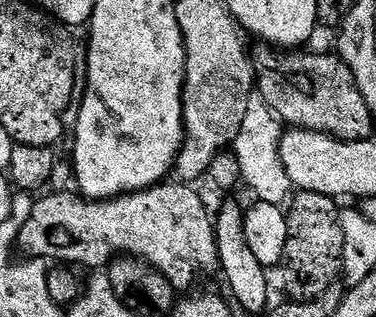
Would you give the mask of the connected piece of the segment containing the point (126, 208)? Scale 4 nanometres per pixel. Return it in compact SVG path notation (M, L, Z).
M167 180L134 194L119 194L117 198L105 200L91 200L77 193L39 197L32 208L32 216L28 216L28 224L24 224L20 232L18 246L21 253L23 250L23 255L31 258L44 258L54 264L73 264L75 267L106 268L119 256L138 258L163 274L175 291L186 292L194 288L189 286L196 285L201 278L214 273L217 275L220 270L218 238L214 234L215 219L212 210L210 214L205 200L194 189L193 185L181 180Z

